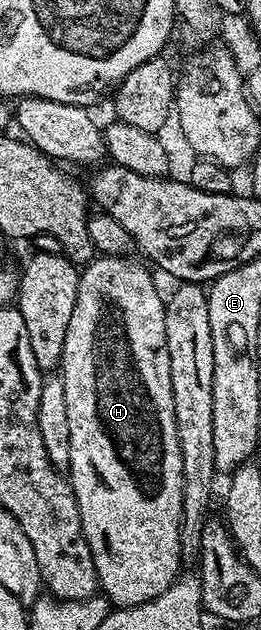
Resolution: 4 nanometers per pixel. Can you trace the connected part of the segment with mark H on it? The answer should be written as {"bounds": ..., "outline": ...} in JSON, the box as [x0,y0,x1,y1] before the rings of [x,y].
{"bounds":[61,255,183,609],"outline":[[[99,255],[82,266],[79,275],[77,303],[69,331],[65,335],[61,376],[65,387],[65,411],[69,414],[69,480],[75,492],[81,515],[81,529],[89,543],[95,570],[99,576],[99,589],[112,606],[128,609],[152,601],[165,592],[181,573],[179,526],[183,524],[183,476],[181,475],[181,447],[177,443],[177,419],[173,407],[173,383],[169,371],[169,347],[165,335],[165,297],[159,294],[148,266],[142,260],[130,261],[127,255]]]}

